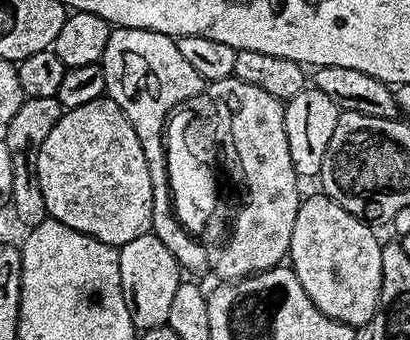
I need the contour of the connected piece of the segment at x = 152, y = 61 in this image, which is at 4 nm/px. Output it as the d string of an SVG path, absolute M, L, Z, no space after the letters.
M114 27L110 32L110 44L104 49L101 61L106 78L106 95L128 117L136 137L140 137L140 149L148 160L148 177L152 177L152 234L168 245L168 253L176 257L183 272L202 271L206 267L206 251L199 240L178 223L171 204L167 186L166 145L164 132L167 116L174 107L188 98L203 94L204 81L185 57L180 57L177 42L171 36L144 29Z

